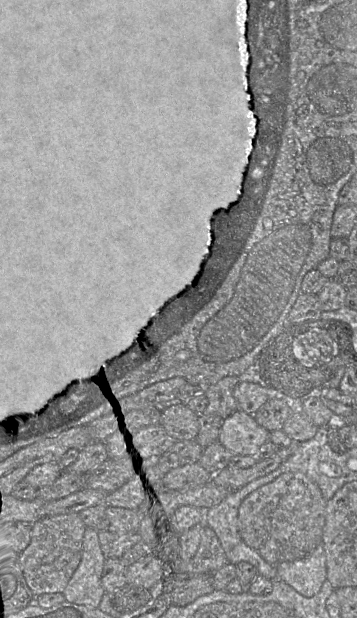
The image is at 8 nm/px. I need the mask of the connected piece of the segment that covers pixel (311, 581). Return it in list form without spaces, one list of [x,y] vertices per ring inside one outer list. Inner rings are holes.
[[[322,543],[308,556],[276,566],[277,578],[305,597],[317,594],[326,578],[326,557]]]

